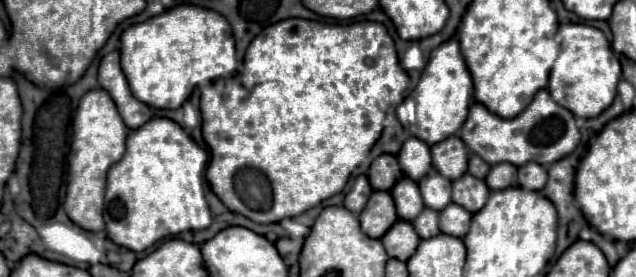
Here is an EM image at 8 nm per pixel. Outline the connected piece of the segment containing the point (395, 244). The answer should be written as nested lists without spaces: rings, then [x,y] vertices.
[[[398,219],[398,223],[394,223],[394,227],[390,227],[390,231],[386,231],[386,235],[380,239],[386,247],[386,253],[394,259],[400,261],[408,261],[410,255],[414,255],[420,237],[416,235],[412,223],[406,223],[404,219]]]

